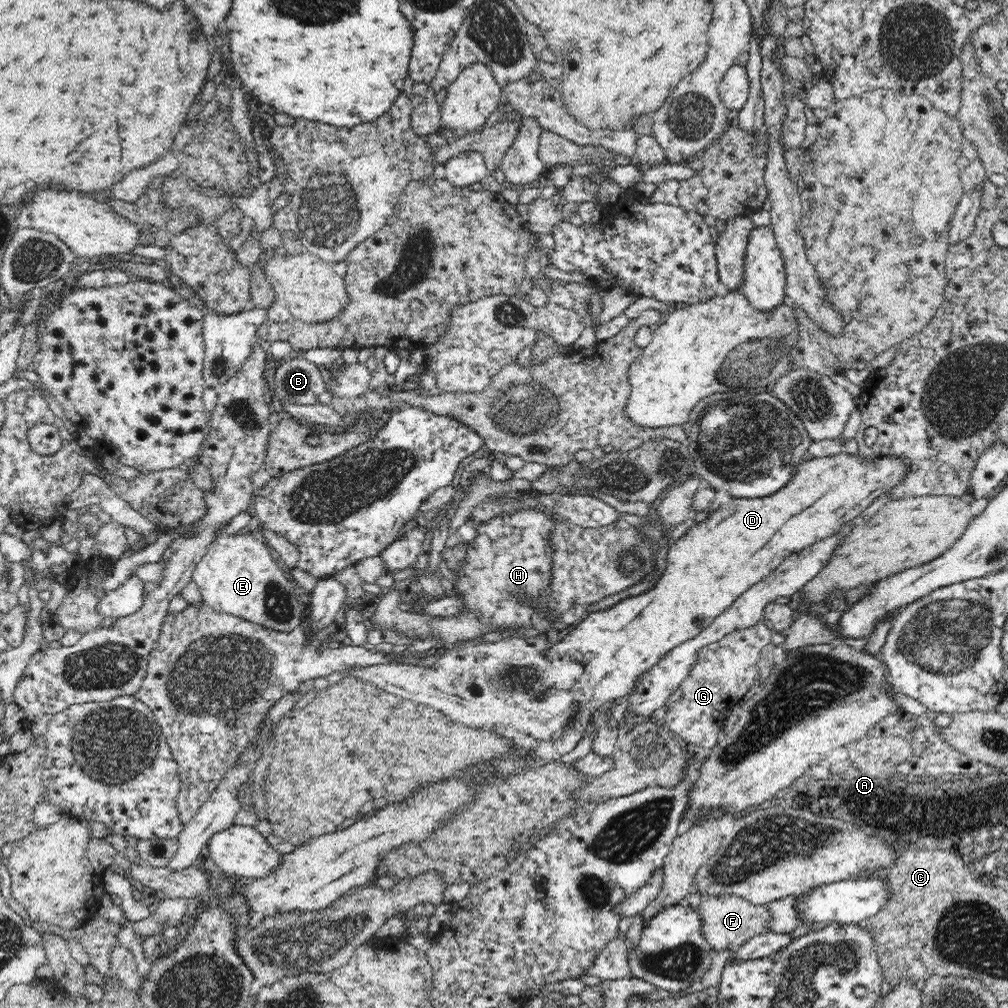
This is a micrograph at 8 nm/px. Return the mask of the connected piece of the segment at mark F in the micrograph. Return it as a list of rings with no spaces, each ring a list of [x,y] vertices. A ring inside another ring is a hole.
[[[735,894],[706,896],[697,910],[702,923],[702,934],[706,942],[713,948],[714,953],[728,949],[736,950],[749,938],[770,931],[767,927],[770,920],[768,906],[766,904],[750,904]]]

